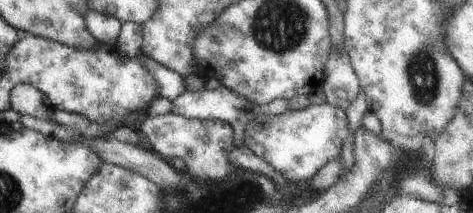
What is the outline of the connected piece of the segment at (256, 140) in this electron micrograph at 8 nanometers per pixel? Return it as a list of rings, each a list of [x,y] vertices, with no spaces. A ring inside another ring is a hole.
[[[327,102],[309,105],[303,110],[287,110],[279,115],[268,115],[265,110],[252,119],[243,132],[243,144],[258,158],[264,160],[286,178],[288,183],[309,181],[327,162],[341,156],[342,144],[348,138],[348,116],[344,109],[332,106]]]

